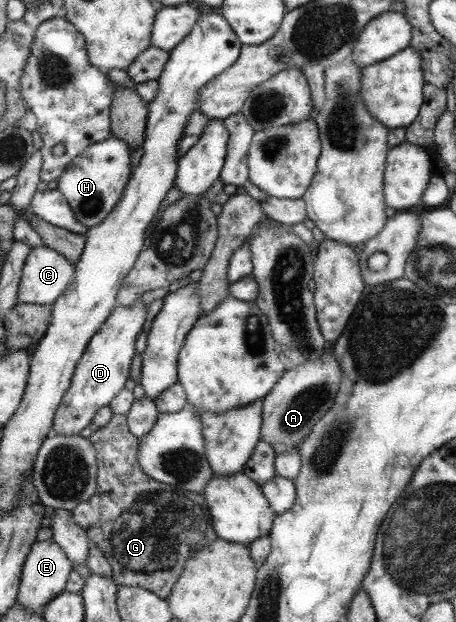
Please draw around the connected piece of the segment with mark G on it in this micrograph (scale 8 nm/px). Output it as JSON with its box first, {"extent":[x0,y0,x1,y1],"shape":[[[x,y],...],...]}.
{"extent":[70,414,220,599],"shape":[[[115,414],[109,424],[96,428],[88,439],[96,450],[98,487],[86,503],[70,511],[71,516],[79,528],[85,530],[90,542],[103,551],[103,556],[112,566],[115,583],[138,586],[166,599],[186,571],[187,561],[213,540],[220,539],[219,533],[215,532],[210,504],[201,495],[160,483],[143,472],[138,460],[140,440],[129,429],[128,416]]]}

